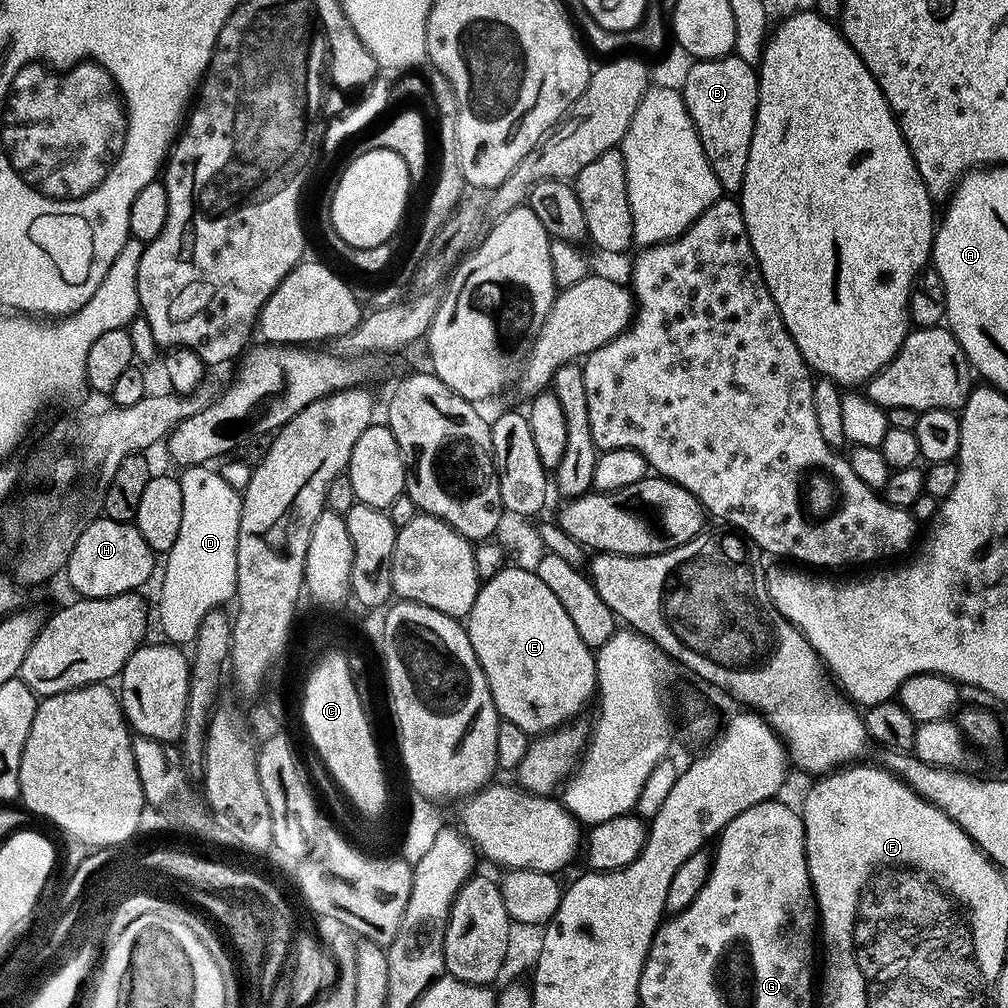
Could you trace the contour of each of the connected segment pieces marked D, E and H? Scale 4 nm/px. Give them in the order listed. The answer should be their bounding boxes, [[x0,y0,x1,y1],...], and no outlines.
[[160,466,242,646],[466,566,597,734],[66,518,158,600]]

